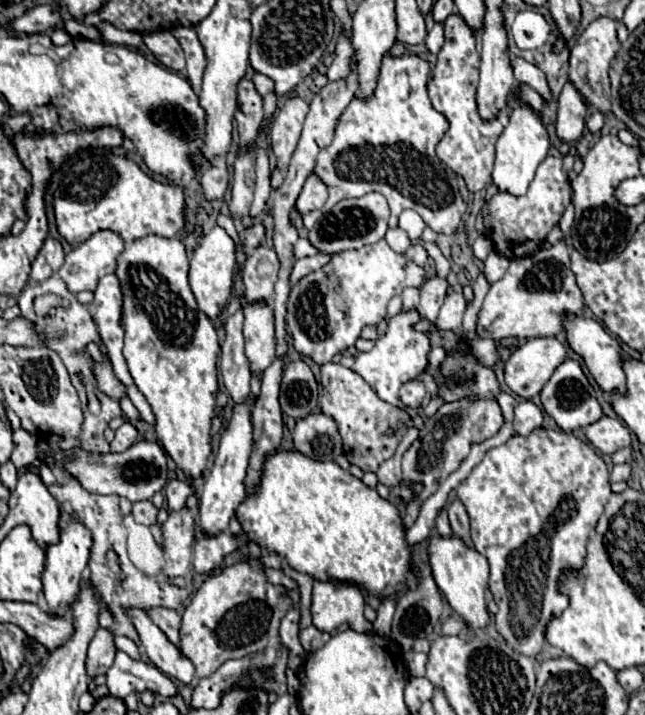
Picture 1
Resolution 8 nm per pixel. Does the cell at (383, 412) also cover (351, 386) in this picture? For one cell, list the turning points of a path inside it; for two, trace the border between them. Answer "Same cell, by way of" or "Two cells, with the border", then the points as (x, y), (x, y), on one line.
Same cell, by way of (367, 405)

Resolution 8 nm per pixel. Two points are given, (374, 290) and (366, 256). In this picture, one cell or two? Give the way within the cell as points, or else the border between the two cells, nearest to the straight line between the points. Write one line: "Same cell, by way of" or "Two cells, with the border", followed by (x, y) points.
Same cell, by way of (372, 274)

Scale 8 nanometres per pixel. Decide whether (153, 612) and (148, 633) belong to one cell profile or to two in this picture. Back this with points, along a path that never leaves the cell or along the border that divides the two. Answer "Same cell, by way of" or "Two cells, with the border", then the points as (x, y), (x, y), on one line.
Two cells, with the border (146, 610), (151, 621), (167, 635), (171, 643), (178, 646)

